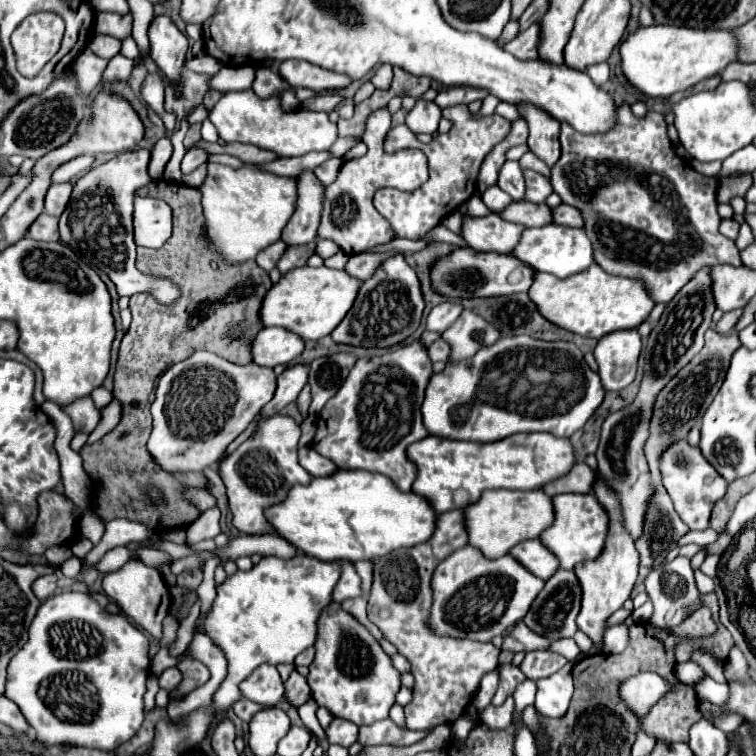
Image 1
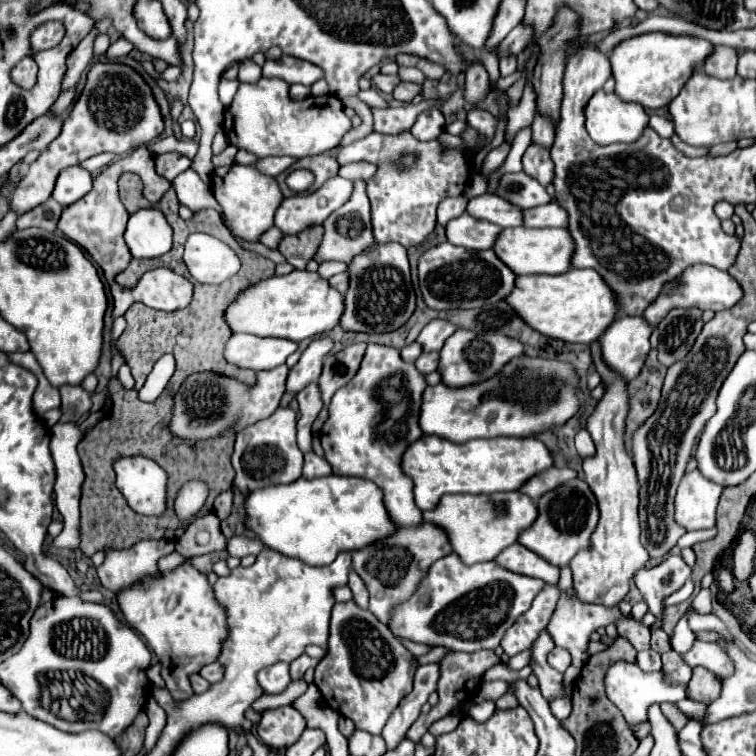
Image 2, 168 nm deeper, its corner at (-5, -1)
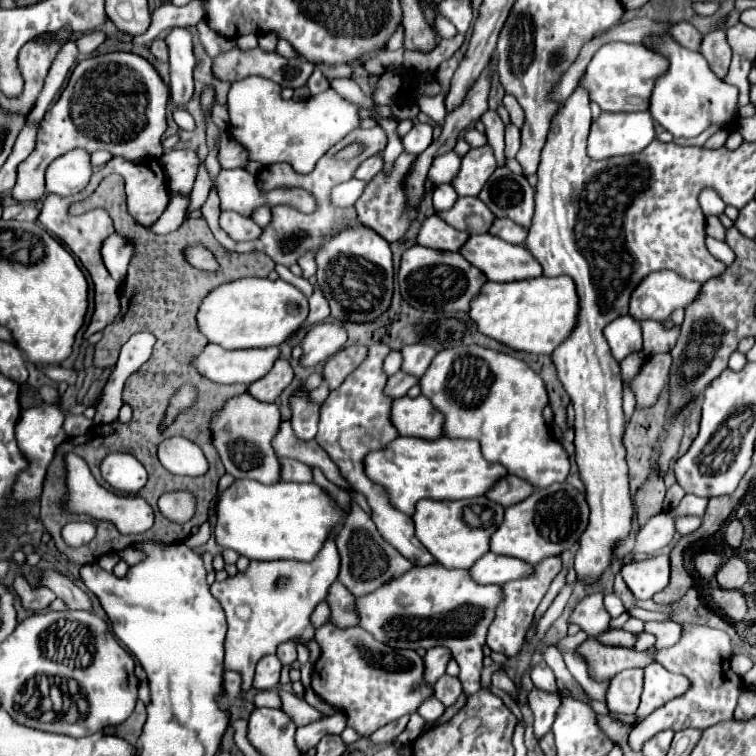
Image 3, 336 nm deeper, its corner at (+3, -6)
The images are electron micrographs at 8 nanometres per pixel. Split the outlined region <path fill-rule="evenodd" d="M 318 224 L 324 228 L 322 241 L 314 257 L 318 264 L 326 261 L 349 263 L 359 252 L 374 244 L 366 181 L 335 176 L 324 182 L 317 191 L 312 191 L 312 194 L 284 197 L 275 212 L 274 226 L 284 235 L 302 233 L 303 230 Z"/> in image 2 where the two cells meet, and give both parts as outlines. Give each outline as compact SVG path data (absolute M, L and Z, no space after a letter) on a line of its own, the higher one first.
M335 176L312 194L284 197L275 212L274 226L285 234L302 233L311 226L323 224L331 212L351 198L354 181Z
M354 180L351 198L343 206L331 212L322 226L324 228L322 241L314 257L318 264L326 261L349 263L359 252L363 252L363 250L375 243L371 227L370 200L366 194L366 181Z

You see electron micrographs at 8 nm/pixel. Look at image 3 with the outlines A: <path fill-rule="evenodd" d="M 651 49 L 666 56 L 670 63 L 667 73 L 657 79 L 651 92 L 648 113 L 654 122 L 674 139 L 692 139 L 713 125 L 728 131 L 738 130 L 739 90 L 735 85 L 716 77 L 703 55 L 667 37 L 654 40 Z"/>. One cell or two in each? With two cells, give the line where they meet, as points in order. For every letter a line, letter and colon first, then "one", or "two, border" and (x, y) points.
A: one

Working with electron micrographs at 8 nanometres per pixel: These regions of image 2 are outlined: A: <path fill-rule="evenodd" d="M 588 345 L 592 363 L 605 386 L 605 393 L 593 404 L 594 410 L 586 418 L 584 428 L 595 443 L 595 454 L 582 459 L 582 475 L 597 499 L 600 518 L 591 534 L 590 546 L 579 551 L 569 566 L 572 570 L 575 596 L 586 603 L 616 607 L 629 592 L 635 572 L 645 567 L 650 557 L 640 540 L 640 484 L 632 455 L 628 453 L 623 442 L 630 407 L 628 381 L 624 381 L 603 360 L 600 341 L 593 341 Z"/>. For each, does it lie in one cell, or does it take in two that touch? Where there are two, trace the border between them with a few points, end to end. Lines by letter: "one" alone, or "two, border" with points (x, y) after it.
A: one

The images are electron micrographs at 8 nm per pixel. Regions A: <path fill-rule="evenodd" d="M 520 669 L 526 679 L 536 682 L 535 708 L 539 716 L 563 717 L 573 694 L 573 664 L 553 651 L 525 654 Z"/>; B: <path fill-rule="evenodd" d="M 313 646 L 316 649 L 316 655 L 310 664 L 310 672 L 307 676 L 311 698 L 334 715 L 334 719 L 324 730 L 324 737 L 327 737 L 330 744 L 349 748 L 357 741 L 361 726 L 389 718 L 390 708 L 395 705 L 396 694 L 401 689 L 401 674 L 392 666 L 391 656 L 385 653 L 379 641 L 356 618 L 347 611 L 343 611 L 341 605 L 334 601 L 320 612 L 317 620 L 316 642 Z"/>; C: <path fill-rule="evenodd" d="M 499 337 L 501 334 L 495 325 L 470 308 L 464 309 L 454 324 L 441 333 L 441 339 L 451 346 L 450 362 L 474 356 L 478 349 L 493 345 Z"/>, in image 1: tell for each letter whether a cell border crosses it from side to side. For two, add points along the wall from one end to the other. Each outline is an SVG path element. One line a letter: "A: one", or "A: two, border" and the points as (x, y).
A: two, border (567, 661), (557, 671), (536, 682)
B: two, border (334, 717), (346, 718), (358, 728)
C: one

